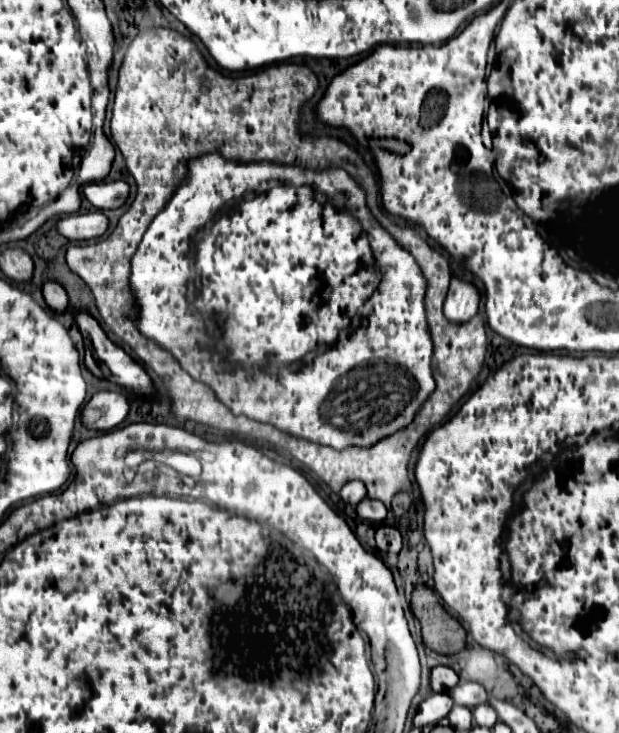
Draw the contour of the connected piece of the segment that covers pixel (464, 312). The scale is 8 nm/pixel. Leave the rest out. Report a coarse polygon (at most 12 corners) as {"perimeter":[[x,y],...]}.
{"perimeter":[[454,277],[444,315],[456,323],[478,313],[476,287]]}

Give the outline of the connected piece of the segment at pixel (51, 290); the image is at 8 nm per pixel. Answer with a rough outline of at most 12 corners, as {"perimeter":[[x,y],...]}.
{"perimeter":[[44,283],[46,305],[54,313],[68,311],[68,293],[62,285]]}

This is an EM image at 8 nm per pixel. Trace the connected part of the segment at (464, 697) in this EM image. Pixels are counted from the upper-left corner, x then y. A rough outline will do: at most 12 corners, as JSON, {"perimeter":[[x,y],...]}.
{"perimeter":[[472,681],[450,691],[456,705],[474,709],[488,701],[484,687]]}

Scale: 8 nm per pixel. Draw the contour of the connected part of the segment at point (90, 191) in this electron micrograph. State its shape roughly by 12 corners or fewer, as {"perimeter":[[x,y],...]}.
{"perimeter":[[98,181],[84,187],[84,197],[98,209],[126,203],[126,181]]}

